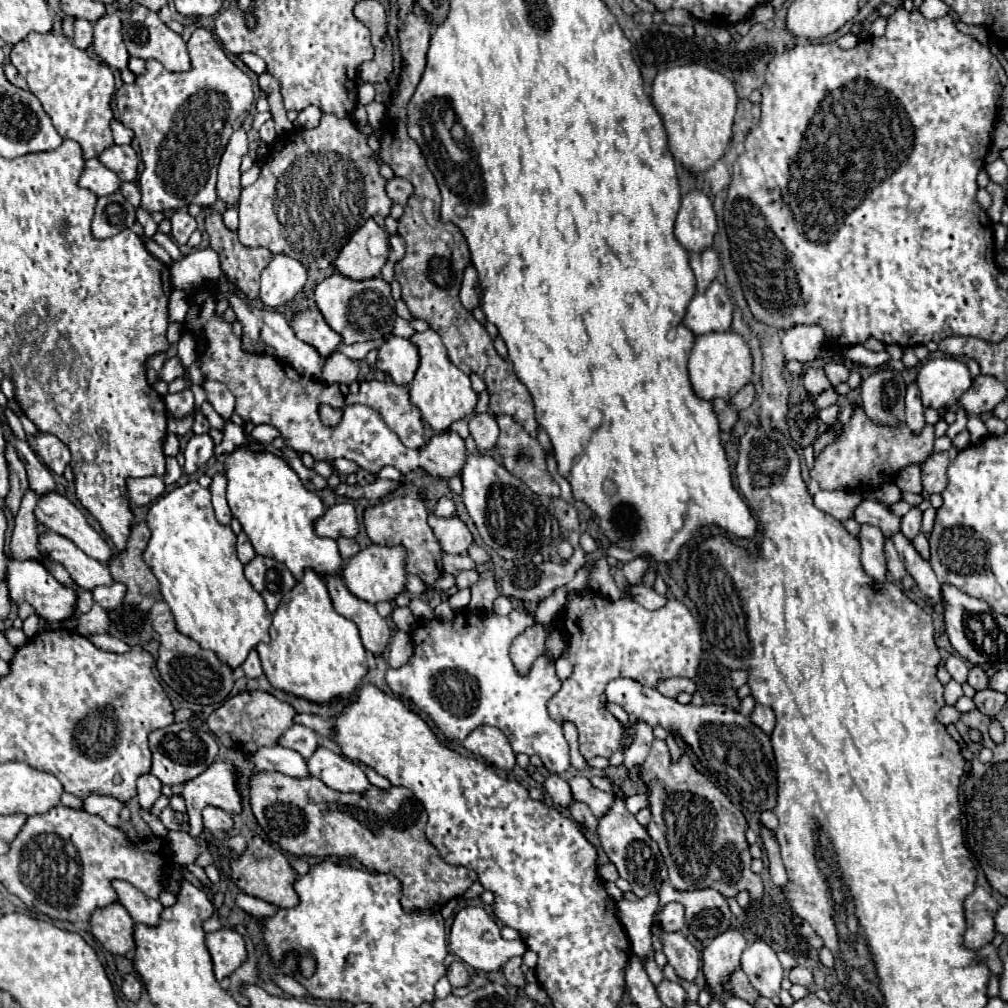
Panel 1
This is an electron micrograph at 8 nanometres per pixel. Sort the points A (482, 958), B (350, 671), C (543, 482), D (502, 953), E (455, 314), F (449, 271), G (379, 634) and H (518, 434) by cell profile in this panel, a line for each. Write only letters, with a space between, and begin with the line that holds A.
A D
B
C H
E F
G

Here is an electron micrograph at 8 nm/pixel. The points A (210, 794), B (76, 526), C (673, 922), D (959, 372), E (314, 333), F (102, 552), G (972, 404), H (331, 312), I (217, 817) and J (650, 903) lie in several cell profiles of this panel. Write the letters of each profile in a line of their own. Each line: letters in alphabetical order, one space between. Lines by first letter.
A
B F
C
D
E
G
H
I
J

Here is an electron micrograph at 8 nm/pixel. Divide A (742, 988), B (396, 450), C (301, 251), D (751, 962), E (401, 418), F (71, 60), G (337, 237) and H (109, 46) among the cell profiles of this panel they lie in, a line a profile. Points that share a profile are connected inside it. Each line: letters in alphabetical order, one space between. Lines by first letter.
A
B
C G
D
E
F
H

